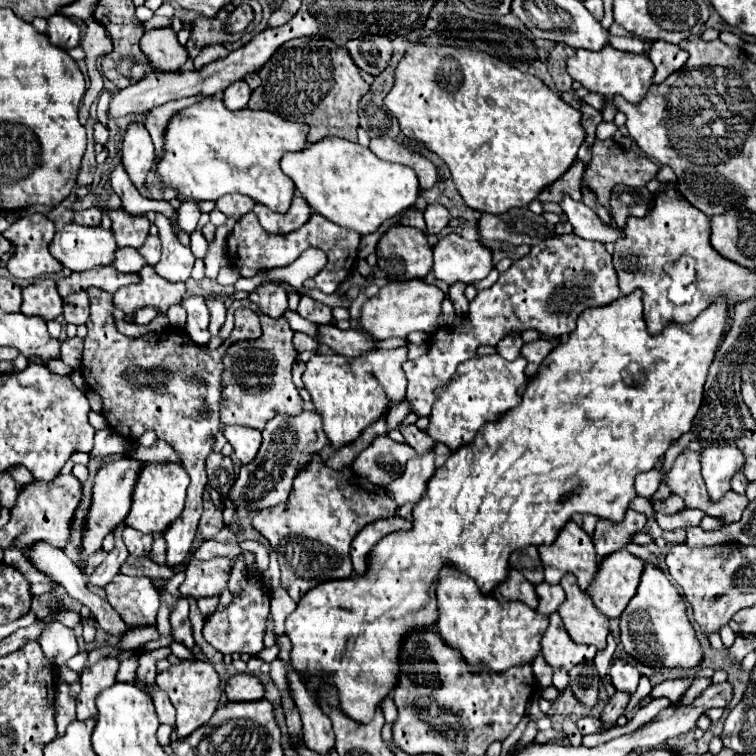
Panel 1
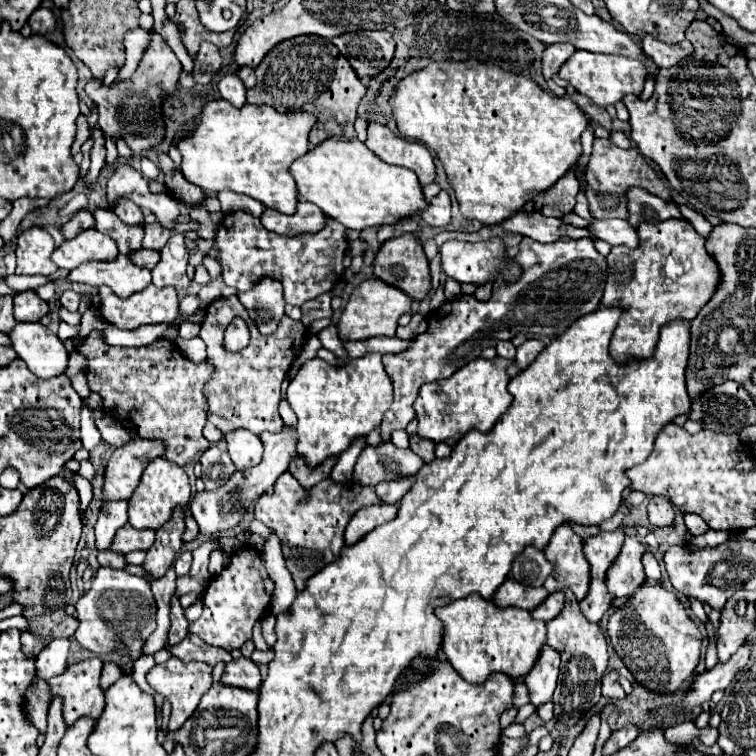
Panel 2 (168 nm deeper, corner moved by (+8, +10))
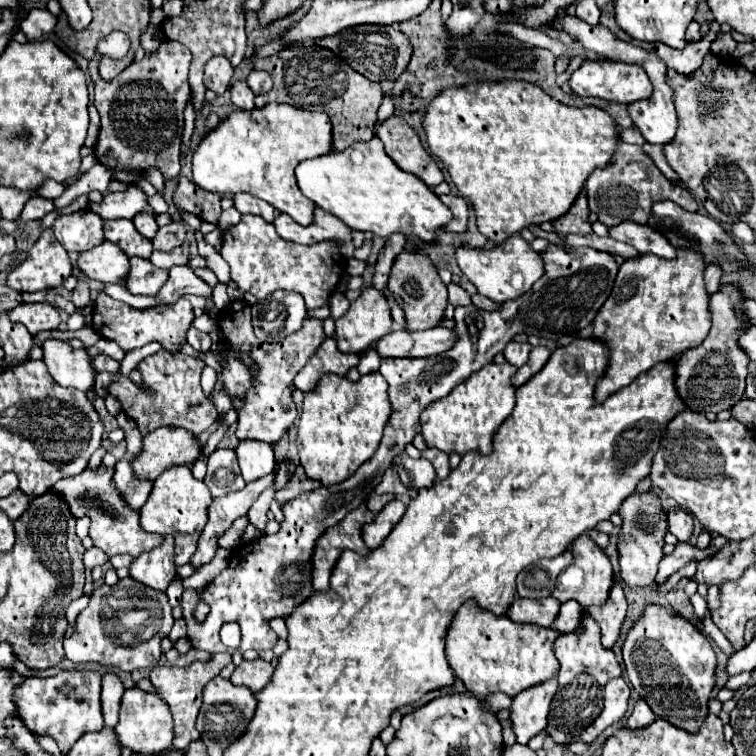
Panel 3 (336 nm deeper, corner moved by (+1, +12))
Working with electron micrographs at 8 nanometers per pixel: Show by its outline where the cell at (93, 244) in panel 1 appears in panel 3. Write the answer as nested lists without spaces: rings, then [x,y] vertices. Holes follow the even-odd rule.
[[[103,242],[83,254],[79,254],[79,270],[97,282],[125,286],[129,272],[129,258],[123,256],[123,250],[117,244]]]

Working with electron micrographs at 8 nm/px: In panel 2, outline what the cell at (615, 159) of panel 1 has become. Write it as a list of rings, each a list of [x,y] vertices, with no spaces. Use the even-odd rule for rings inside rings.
[[[608,138],[594,140],[594,150],[592,150],[590,160],[588,160],[586,180],[588,180],[586,198],[590,202],[592,218],[622,218],[622,220],[626,220],[628,210],[626,210],[624,190],[628,190],[628,186],[640,186],[662,200],[670,200],[668,188],[660,180],[658,172],[646,162],[646,158],[634,146],[624,150],[624,148],[614,146]]]

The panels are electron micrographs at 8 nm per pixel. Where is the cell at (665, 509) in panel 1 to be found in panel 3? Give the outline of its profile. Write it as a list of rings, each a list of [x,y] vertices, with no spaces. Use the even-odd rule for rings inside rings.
[[[671,508],[667,512],[669,520],[669,532],[675,534],[681,542],[687,542],[693,534],[693,516],[681,508]]]

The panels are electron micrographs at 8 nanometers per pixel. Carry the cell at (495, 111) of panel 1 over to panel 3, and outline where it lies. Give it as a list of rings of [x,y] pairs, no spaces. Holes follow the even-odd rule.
[[[503,80],[503,82],[473,82],[467,84],[463,88],[449,88],[447,92],[439,94],[435,98],[435,102],[431,102],[431,108],[427,110],[427,118],[425,118],[425,132],[427,132],[427,142],[431,148],[431,154],[437,156],[443,166],[449,170],[453,184],[457,186],[457,190],[461,192],[463,198],[471,200],[473,210],[477,214],[477,226],[479,232],[489,238],[493,244],[503,244],[509,236],[521,232],[523,228],[531,226],[531,224],[543,224],[543,222],[551,222],[561,218],[563,214],[567,214],[567,210],[573,206],[573,202],[577,200],[579,192],[583,190],[587,178],[591,176],[591,172],[595,168],[605,168],[615,150],[617,150],[617,142],[619,142],[619,128],[615,124],[615,120],[601,108],[595,106],[585,106],[585,108],[575,108],[575,106],[565,106],[561,102],[557,102],[555,98],[547,96],[541,88],[535,88],[533,84],[527,84],[523,80]]]

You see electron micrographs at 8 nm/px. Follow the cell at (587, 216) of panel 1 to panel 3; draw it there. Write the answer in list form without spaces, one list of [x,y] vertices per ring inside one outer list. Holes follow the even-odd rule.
[[[627,222],[627,224],[619,224],[619,226],[611,228],[609,236],[631,244],[633,248],[637,248],[643,254],[655,254],[661,258],[675,258],[677,256],[677,250],[667,242],[667,238],[661,236],[651,226],[643,226],[643,224],[639,226],[635,222]]]

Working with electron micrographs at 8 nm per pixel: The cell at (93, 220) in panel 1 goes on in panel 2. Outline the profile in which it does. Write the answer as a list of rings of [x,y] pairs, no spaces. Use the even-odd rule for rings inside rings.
[[[80,210],[78,214],[72,216],[72,220],[68,224],[64,224],[64,238],[74,238],[80,230],[86,228],[94,228],[94,216],[88,210]]]

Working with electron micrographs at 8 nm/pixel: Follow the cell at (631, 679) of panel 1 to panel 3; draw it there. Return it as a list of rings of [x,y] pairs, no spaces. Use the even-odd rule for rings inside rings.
[[[615,678],[607,684],[605,688],[605,708],[601,712],[601,716],[581,734],[581,738],[575,740],[583,740],[583,742],[593,742],[597,740],[597,736],[611,724],[619,722],[625,712],[627,712],[627,700],[629,700],[629,686],[623,678]]]

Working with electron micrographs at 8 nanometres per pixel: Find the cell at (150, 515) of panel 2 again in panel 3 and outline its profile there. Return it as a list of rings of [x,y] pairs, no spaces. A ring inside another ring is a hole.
[[[187,466],[169,468],[167,472],[163,472],[163,476],[159,476],[159,480],[153,482],[153,490],[145,506],[141,508],[141,526],[149,533],[162,536],[171,534],[179,542],[179,554],[175,554],[175,564],[183,566],[191,560],[197,548],[197,540],[207,524],[207,508],[211,500],[211,492],[205,482],[195,480]]]

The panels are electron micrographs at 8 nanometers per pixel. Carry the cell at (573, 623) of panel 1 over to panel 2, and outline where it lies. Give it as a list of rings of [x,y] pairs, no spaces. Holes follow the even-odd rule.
[[[564,590],[564,596],[566,596],[566,602],[564,602],[562,612],[556,618],[546,622],[548,644],[554,646],[562,656],[560,678],[558,678],[558,686],[554,690],[552,700],[564,710],[568,708],[590,710],[600,700],[600,678],[604,676],[606,666],[608,666],[606,636],[602,634],[598,624],[592,624],[590,620],[584,618],[584,614],[580,612],[578,600],[574,598],[570,590]]]

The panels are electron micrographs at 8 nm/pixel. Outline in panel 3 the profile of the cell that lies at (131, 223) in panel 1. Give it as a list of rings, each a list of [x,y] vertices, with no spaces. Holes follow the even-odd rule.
[[[107,220],[103,222],[105,228],[105,240],[117,244],[129,258],[149,258],[153,252],[151,240],[143,238],[131,220]]]

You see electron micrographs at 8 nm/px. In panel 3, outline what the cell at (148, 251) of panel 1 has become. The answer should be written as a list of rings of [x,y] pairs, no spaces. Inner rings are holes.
[[[171,222],[169,226],[159,228],[155,240],[153,240],[153,248],[155,250],[173,250],[177,246],[181,246],[185,240],[185,224],[181,222]]]

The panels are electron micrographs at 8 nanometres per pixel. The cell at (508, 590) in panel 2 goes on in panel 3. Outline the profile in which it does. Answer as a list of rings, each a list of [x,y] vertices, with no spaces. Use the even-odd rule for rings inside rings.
[[[549,596],[543,600],[515,600],[507,612],[507,618],[519,624],[537,624],[537,626],[551,626],[559,616],[561,604]]]

